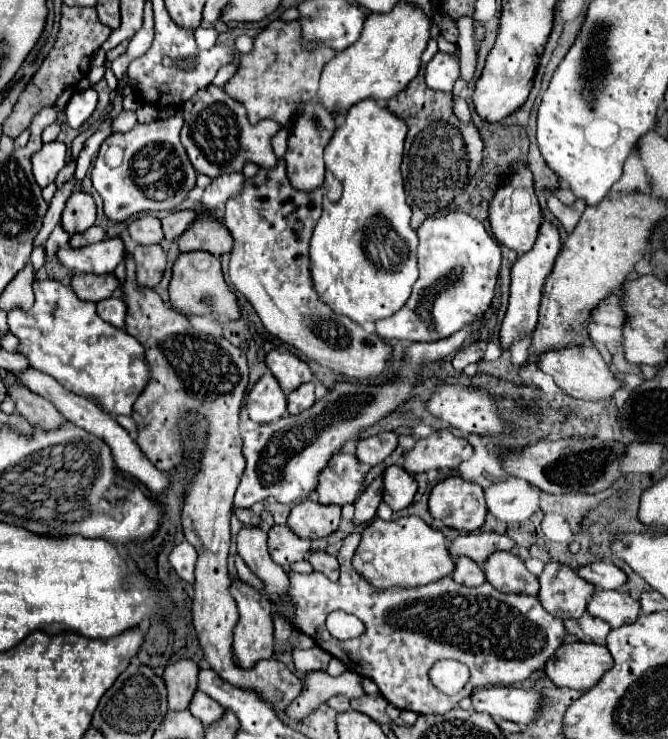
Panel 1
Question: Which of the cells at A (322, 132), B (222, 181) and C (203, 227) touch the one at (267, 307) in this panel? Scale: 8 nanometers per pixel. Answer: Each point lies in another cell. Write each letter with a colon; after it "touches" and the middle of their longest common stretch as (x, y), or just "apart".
A: touches (292, 185)
B: touches (237, 195)
C: touches (230, 235)

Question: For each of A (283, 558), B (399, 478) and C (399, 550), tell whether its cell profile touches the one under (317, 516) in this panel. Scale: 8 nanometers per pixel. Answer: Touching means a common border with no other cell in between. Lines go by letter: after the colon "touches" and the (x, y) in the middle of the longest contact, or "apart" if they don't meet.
A: touches (296, 533)
B: apart
C: apart

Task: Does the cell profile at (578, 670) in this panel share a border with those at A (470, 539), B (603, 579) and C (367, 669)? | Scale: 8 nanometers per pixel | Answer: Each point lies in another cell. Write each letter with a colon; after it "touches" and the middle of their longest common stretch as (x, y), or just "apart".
A: apart
B: apart
C: touches (553, 655)

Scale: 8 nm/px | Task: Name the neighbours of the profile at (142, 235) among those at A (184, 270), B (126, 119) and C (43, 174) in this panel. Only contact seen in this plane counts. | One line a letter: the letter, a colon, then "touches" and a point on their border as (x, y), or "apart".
A: apart
B: apart
C: apart

